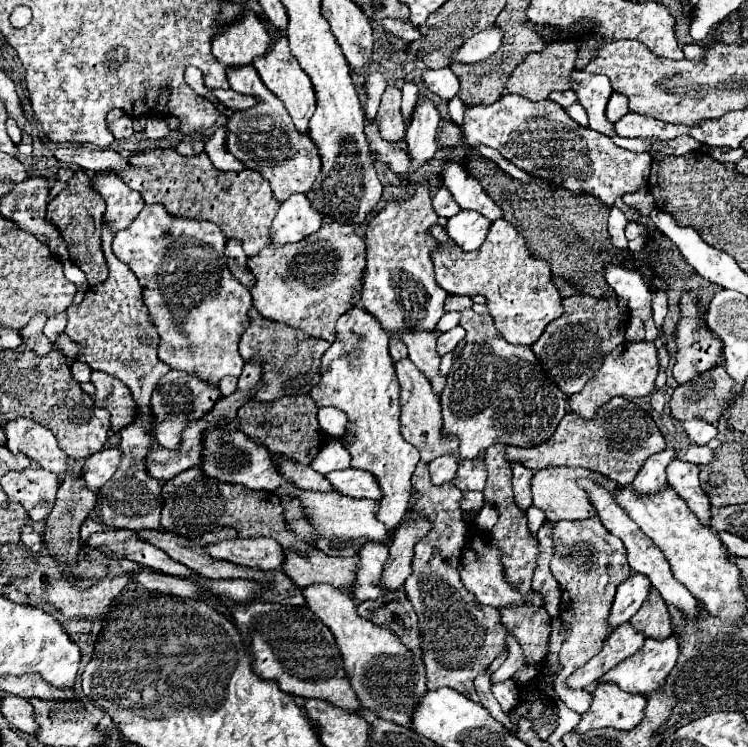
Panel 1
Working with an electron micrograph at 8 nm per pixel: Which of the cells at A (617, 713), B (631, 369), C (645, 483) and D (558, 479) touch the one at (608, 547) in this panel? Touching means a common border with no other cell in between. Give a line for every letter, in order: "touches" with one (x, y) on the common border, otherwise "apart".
A: touches (589, 706)
B: apart
C: apart
D: touches (574, 520)

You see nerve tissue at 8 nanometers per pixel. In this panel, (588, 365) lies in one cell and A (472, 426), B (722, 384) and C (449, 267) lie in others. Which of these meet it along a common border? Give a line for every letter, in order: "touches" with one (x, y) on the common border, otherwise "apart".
A: touches (545, 372)
B: apart
C: touches (550, 322)

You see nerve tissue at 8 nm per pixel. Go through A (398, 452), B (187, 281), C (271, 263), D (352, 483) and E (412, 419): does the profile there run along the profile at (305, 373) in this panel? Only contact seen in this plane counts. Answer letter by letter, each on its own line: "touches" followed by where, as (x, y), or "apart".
A: touches (319, 368)
B: touches (242, 335)
C: touches (289, 326)
D: apart
E: apart

